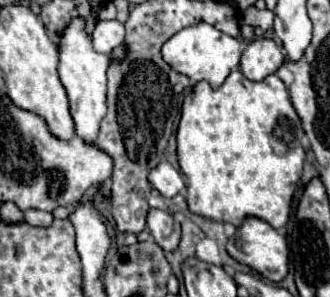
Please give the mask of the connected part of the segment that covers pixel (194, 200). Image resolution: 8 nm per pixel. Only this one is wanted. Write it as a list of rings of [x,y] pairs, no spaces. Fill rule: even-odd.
[[[235,69],[219,89],[211,89],[205,81],[197,83],[183,101],[181,121],[177,127],[177,159],[187,177],[189,211],[235,227],[239,227],[247,217],[259,217],[273,229],[281,229],[289,221],[291,199],[305,161],[305,149],[297,131],[301,131],[301,121],[289,101],[287,87],[277,75],[255,83]]]

